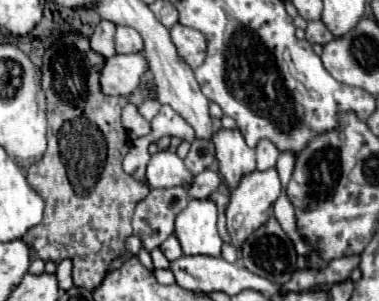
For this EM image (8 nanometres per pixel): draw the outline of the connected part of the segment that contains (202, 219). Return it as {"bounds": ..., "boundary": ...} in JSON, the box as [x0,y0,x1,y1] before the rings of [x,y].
{"bounds":[175,200,221,256],"boundary":[[[191,200],[175,220],[175,236],[187,256],[221,256],[217,206],[213,200]]]}

